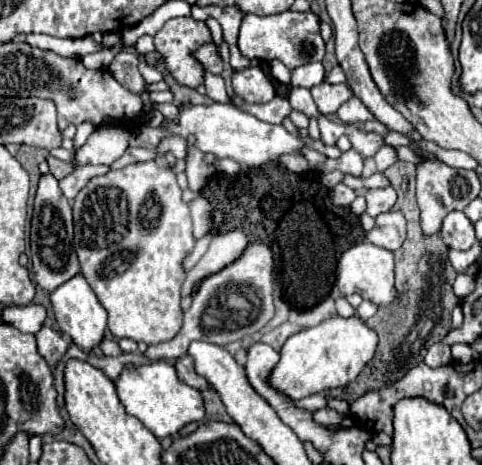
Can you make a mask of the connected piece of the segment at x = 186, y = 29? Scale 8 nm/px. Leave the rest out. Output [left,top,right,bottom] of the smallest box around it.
[153,17,211,89]

